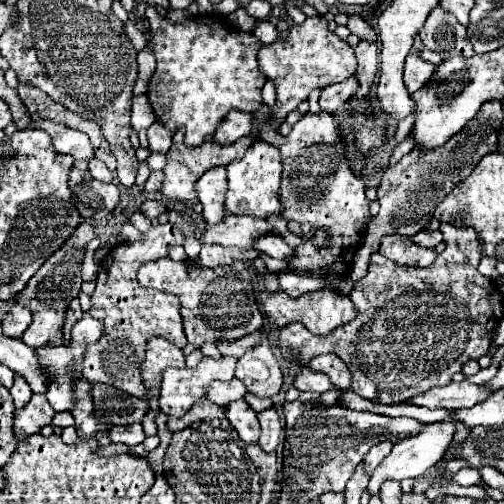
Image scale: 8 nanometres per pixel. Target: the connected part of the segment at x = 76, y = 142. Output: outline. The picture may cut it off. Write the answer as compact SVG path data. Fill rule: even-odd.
M43 119L31 121L31 127L47 131L59 153L69 153L69 155L73 155L73 159L83 159L83 161L89 161L95 157L95 147L87 139L87 135L81 131L63 127L53 121L43 121Z

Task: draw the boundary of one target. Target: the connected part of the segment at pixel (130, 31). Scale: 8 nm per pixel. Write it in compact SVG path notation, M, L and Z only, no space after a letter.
M131 21L125 25L125 33L127 33L127 37L131 39L131 43L133 43L133 47L135 47L135 51L141 51L143 47L145 47L145 35L143 35L143 31L139 31Z

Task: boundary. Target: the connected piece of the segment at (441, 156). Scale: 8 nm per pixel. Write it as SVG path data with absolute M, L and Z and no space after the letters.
M487 101L475 115L475 119L471 119L471 123L459 135L453 135L443 147L435 147L435 151L427 151L427 155L423 155L423 151L413 149L399 163L387 167L387 171L383 173L383 181L377 189L381 211L377 217L371 219L371 223L367 225L367 235L363 235L363 241L359 243L359 251L351 267L353 281L359 281L367 273L369 257L379 251L381 237L395 233L409 237L425 229L431 223L435 207L443 203L445 195L451 193L455 183L467 179L479 159L483 159L487 153L497 151L497 133L501 127L501 119L501 101Z

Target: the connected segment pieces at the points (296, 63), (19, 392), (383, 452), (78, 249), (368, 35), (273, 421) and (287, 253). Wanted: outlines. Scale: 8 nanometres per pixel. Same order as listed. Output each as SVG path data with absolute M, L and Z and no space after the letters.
M321 15L307 17L305 23L293 25L287 37L277 39L271 45L263 45L257 55L257 61L259 61L259 69L269 81L273 81L277 91L277 103L271 109L273 131L277 131L277 123L285 121L287 111L297 109L297 105L303 99L307 99L313 89L345 81L347 77L355 75L357 69L357 59L353 49L345 39L329 31L329 21Z
M15 375L15 383L13 383L13 387L9 391L13 395L13 401L15 401L17 409L23 409L29 403L31 395L33 395L31 389L29 389L29 383L23 377L19 377L19 375Z
M387 439L387 441L381 441L381 443L377 443L375 447L371 447L371 451L369 451L369 453L365 455L365 459L363 459L365 471L371 473L371 471L389 455L389 451L391 451L393 445L395 445L395 443L391 443L391 441Z
M83 221L77 229L75 229L75 235L71 235L65 245L55 251L45 263L43 267L31 277L31 281L27 283L27 287L17 295L17 303L21 303L23 307L29 307L33 311L33 323L27 327L27 331L23 333L21 341L27 343L29 347L33 349L39 349L39 347L47 347L47 345L59 345L63 343L63 315L65 315L65 309L69 305L69 301L73 297L79 295L81 291L81 261L83 261L83 247L95 239L95 233L93 233L93 225Z
M349 15L349 23L347 23L347 27L349 27L351 33L359 35L359 37L365 39L365 41L377 41L375 31L369 27L369 23L367 23L361 15Z
M273 407L257 413L257 419L261 423L261 437L259 437L259 445L263 451L271 453L275 451L277 443L279 443L279 435L281 435L281 423L279 423L279 415Z
M265 235L263 239L257 239L255 249L273 259L291 259L291 255L295 255L295 249L289 247L279 235Z

